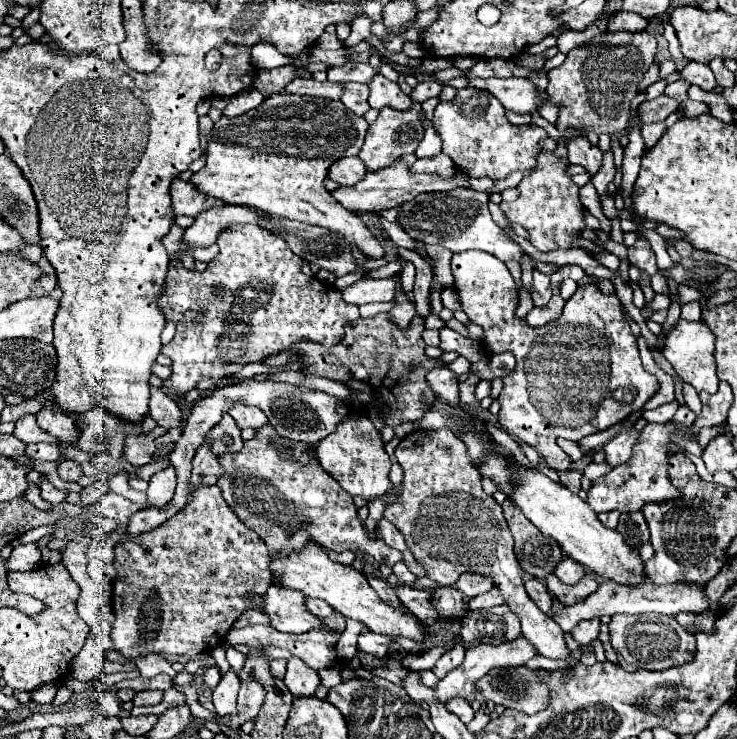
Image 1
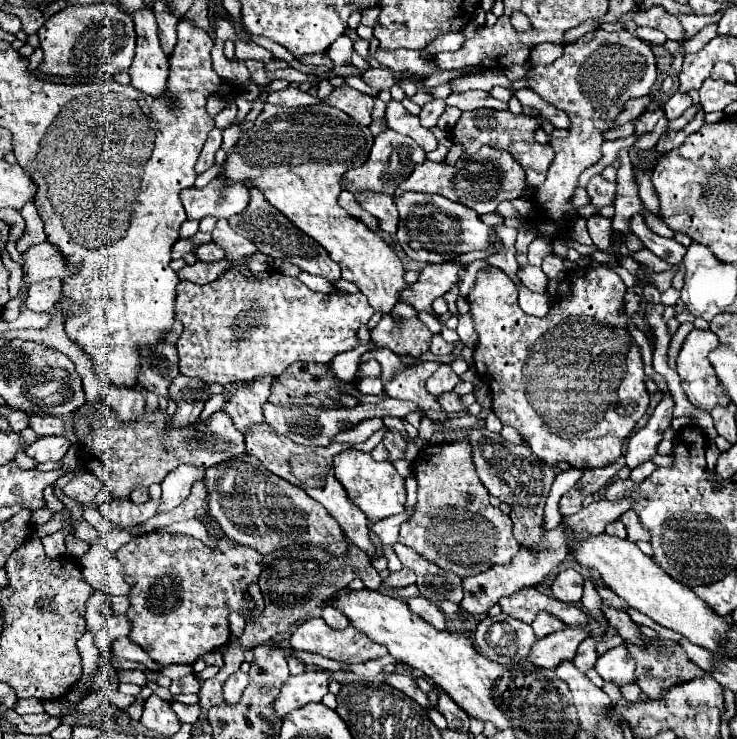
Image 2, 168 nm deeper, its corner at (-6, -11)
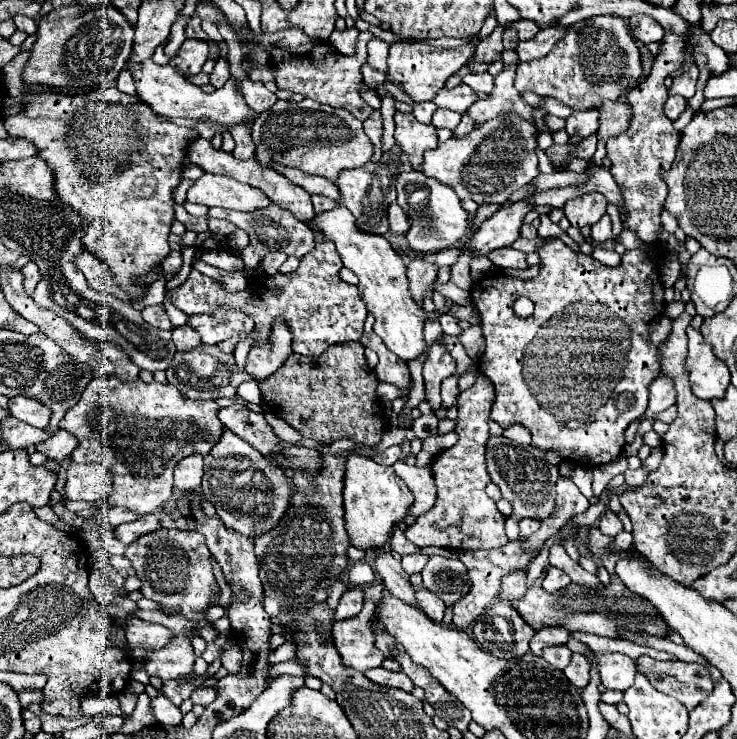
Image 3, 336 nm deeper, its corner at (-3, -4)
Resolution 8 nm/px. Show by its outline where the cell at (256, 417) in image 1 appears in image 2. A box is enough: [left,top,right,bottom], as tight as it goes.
[222,375,274,435]

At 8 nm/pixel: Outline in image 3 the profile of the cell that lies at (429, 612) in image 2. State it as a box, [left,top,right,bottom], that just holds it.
[415,590,447,622]

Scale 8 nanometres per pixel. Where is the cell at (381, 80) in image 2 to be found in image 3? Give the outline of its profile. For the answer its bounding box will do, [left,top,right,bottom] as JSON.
[367,38,389,72]

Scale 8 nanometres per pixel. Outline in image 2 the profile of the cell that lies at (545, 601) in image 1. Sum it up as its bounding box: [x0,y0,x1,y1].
[532,611,566,637]

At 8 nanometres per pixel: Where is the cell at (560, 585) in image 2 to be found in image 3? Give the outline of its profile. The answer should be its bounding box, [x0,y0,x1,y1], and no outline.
[543,566,571,592]

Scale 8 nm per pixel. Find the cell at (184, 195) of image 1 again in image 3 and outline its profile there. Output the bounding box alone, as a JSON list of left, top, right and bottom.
[187,172,271,212]

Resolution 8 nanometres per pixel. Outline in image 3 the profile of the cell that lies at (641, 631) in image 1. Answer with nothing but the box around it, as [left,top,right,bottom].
[637,656,713,710]

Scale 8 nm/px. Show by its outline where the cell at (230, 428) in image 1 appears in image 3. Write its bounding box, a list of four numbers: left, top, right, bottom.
[59,376,223,516]

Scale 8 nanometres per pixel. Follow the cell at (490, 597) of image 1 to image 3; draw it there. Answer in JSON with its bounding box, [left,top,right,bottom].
[513,528,669,638]

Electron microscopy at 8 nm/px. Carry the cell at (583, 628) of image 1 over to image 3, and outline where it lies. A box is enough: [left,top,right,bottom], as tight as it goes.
[563,654,589,690]

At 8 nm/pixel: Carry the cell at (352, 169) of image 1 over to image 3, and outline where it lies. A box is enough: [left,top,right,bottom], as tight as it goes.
[389,204,409,234]

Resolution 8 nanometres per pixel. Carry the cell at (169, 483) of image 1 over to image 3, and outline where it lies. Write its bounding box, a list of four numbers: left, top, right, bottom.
[175,456,203,490]

